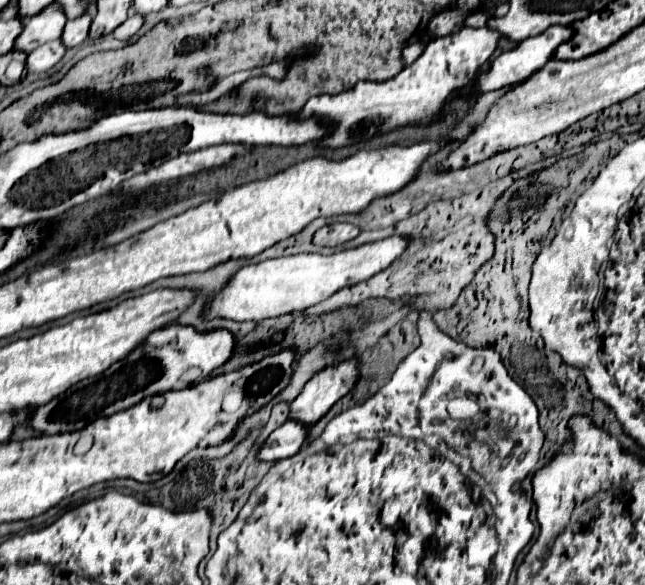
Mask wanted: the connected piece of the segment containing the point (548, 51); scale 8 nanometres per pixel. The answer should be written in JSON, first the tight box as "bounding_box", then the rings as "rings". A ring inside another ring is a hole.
{"bounding_box":[475,26,573,92],"rings":[[[551,26],[551,28],[547,28],[545,32],[541,32],[541,34],[537,34],[537,36],[531,36],[531,38],[527,38],[527,40],[519,42],[517,48],[513,48],[513,50],[509,50],[509,52],[503,52],[499,58],[495,58],[495,62],[493,62],[491,68],[489,68],[489,72],[481,74],[481,76],[475,80],[475,88],[477,88],[479,92],[491,92],[491,90],[499,90],[499,88],[507,86],[507,84],[515,84],[515,82],[527,80],[531,74],[535,74],[535,70],[543,68],[543,66],[555,56],[555,50],[557,50],[563,42],[567,42],[567,40],[571,38],[571,34],[573,34],[571,26]]]}

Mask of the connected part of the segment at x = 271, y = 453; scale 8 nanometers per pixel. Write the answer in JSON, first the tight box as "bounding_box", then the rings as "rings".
{"bounding_box":[257,420,307,462],"rings":[[[287,420],[261,444],[257,454],[259,462],[277,462],[297,454],[305,436],[307,436],[307,428],[303,424]]]}

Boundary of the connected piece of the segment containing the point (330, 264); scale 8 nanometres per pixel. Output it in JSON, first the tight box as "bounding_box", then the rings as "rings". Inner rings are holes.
{"bounding_box":[205,234,411,322],"rings":[[[393,234],[389,238],[383,238],[379,242],[361,244],[349,250],[339,250],[329,256],[325,254],[295,254],[295,256],[283,256],[265,260],[261,264],[243,266],[227,284],[225,290],[221,290],[213,302],[207,306],[205,316],[215,318],[231,318],[237,322],[245,320],[265,320],[265,318],[277,318],[283,314],[303,312],[311,308],[313,304],[319,304],[327,300],[331,294],[341,290],[343,286],[353,286],[357,282],[363,282],[377,272],[385,270],[395,262],[395,258],[401,258],[403,250],[407,250],[411,238]]]}

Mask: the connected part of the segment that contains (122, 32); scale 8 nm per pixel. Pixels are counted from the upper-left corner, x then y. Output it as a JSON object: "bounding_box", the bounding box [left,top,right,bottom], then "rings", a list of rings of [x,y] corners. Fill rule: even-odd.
{"bounding_box":[113,14,143,40],"rings":[[[129,14],[129,18],[113,32],[113,36],[115,36],[117,40],[129,40],[141,26],[143,26],[143,16],[139,16],[139,14]]]}

